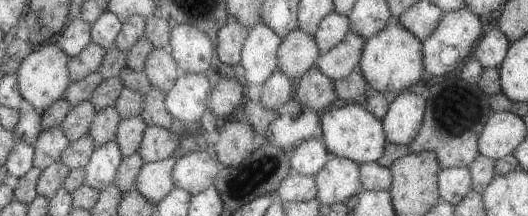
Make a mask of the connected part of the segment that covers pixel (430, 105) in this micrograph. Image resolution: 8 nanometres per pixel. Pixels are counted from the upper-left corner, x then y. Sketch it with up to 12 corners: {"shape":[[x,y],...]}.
{"shape":[[457,70],[425,76],[409,153],[433,152],[439,170],[480,155],[486,94]]}

